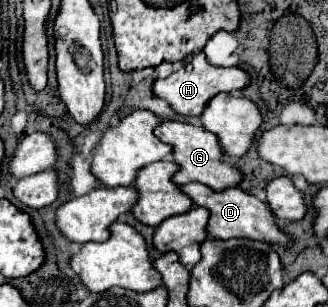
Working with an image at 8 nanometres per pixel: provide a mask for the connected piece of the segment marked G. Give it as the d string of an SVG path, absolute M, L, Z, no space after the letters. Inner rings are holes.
M162 121L156 129L154 135L172 147L172 155L174 155L174 163L178 165L178 171L174 173L172 181L176 185L184 185L190 181L198 181L202 185L208 185L210 189L226 189L226 187L236 187L242 181L242 173L230 165L222 161L224 151L220 149L216 137L212 137L212 133L208 133L202 127L190 125L190 123L180 123L180 121Z

